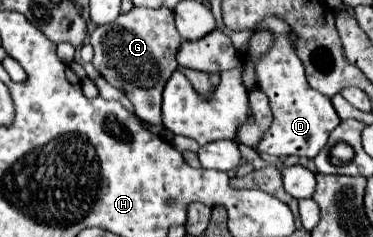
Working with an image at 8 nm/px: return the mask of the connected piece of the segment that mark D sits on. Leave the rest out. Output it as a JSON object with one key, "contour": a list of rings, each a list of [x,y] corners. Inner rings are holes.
{"contour":[[[269,17],[261,23],[259,29],[271,29],[277,35],[277,43],[265,57],[257,61],[257,67],[255,67],[259,89],[267,93],[269,105],[273,111],[273,123],[265,133],[263,141],[255,149],[257,153],[269,153],[279,157],[287,157],[287,155],[315,157],[321,151],[321,147],[327,143],[329,133],[339,125],[341,119],[333,109],[331,99],[309,87],[303,63],[287,39],[287,33],[291,31],[287,23],[281,19]]]}

